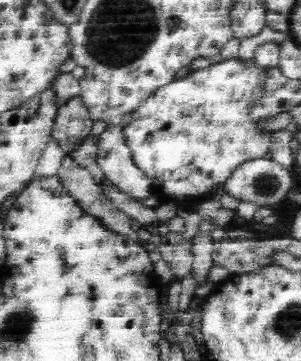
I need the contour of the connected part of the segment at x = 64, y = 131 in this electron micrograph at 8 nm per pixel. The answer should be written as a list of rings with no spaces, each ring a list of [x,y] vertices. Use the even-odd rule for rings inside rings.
[[[78,96],[58,108],[51,137],[70,154],[91,134],[93,124]]]

